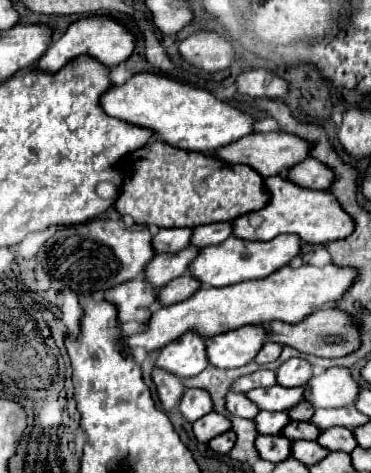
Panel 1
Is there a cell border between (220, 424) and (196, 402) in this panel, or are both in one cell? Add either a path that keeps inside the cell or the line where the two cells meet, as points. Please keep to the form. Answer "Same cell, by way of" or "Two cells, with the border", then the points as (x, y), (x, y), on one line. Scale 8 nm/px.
Two cells, with the border (190, 426), (193, 423), (195, 423), (195, 421), (201, 419), (201, 417), (207, 416), (207, 413), (211, 413), (212, 410)

